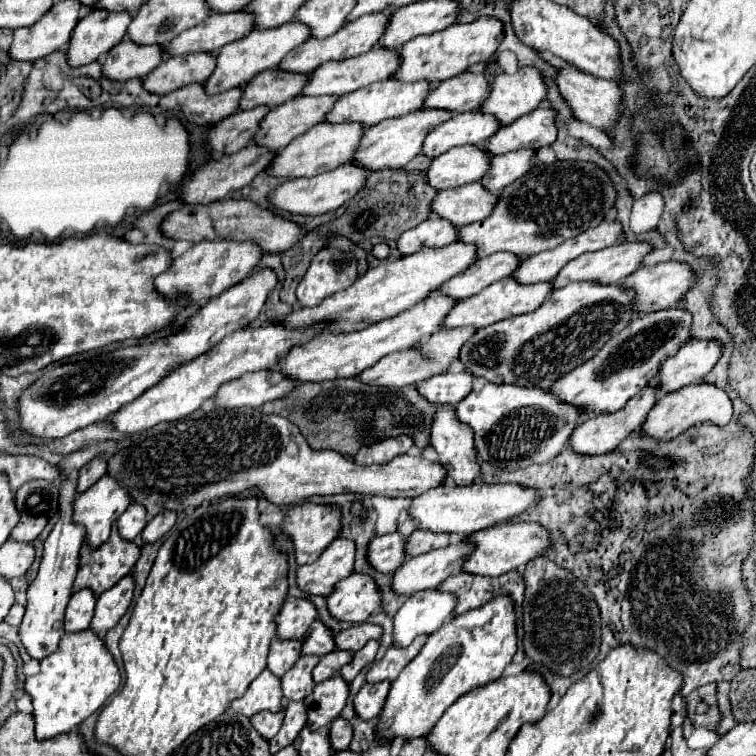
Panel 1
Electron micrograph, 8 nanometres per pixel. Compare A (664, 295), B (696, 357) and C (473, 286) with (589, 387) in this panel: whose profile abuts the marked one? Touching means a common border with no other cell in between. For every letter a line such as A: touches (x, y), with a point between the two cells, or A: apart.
A: touches (658, 310)
B: touches (662, 364)
C: apart

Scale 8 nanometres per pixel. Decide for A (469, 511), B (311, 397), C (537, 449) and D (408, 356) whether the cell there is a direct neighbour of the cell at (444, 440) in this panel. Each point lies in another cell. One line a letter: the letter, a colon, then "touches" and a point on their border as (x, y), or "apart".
A: touches (461, 484)
B: touches (431, 427)
C: touches (471, 430)
D: apart

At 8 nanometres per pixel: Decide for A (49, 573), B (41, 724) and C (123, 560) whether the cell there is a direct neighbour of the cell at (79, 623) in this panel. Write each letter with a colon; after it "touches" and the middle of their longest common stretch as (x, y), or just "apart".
A: touches (64, 613)
B: touches (77, 632)
C: touches (88, 589)

